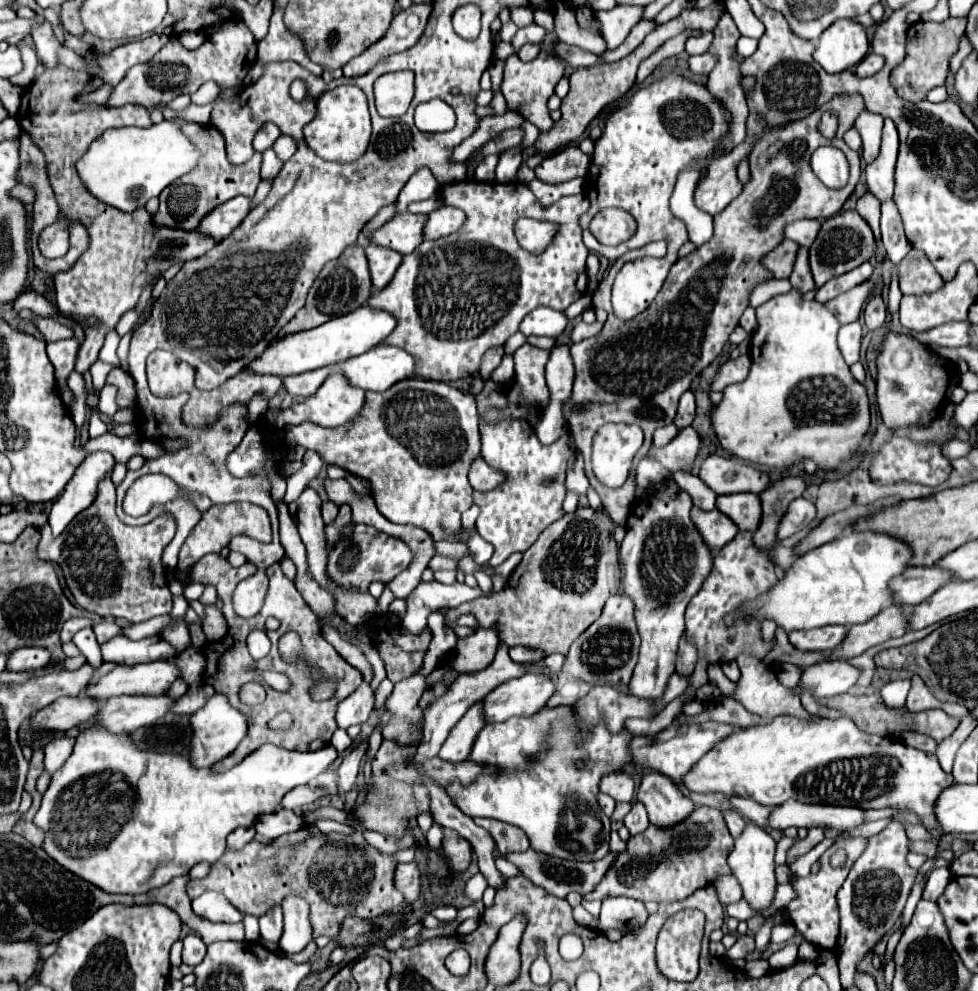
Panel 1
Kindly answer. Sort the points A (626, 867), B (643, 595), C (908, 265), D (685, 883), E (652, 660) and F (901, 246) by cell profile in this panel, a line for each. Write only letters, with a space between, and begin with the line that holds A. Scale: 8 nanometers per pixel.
A D
B E
C
F

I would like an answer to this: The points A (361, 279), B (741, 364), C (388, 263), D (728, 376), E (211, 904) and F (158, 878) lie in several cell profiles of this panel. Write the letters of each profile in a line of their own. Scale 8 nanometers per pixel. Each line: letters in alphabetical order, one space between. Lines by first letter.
A
B D
C
E
F

